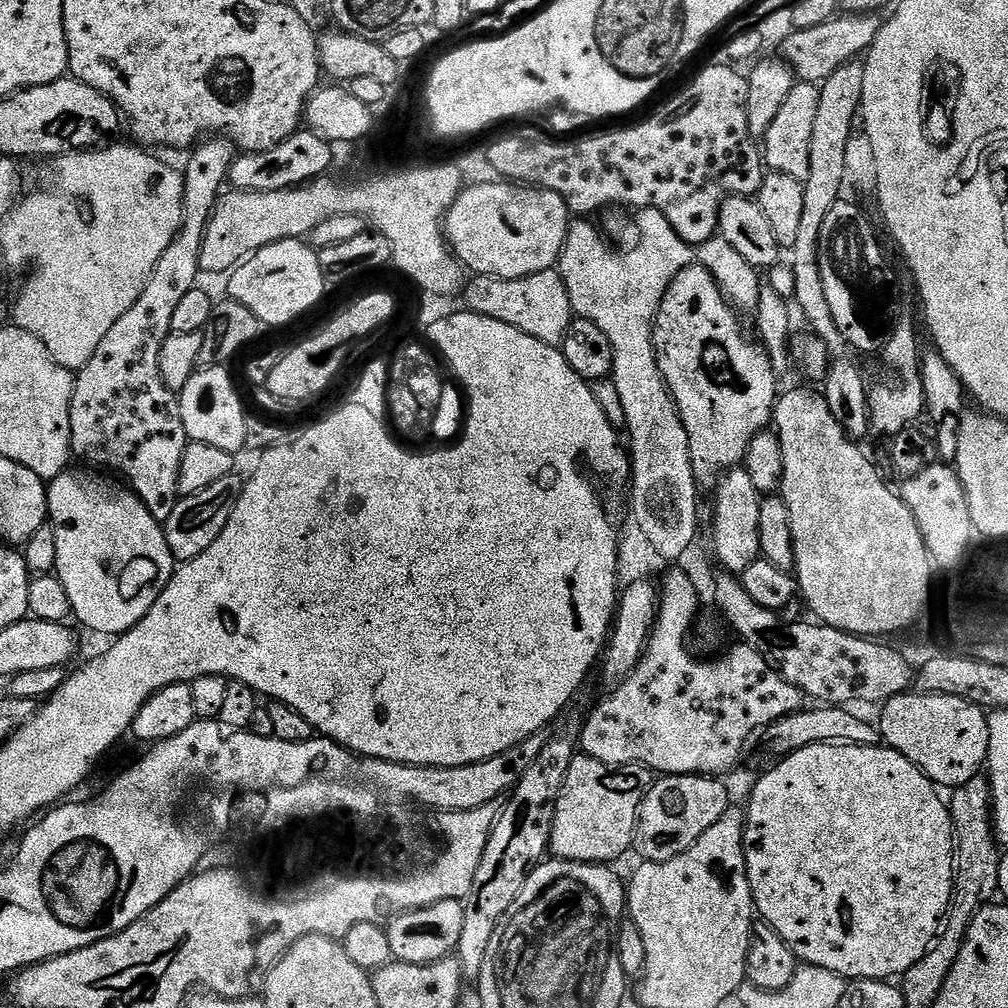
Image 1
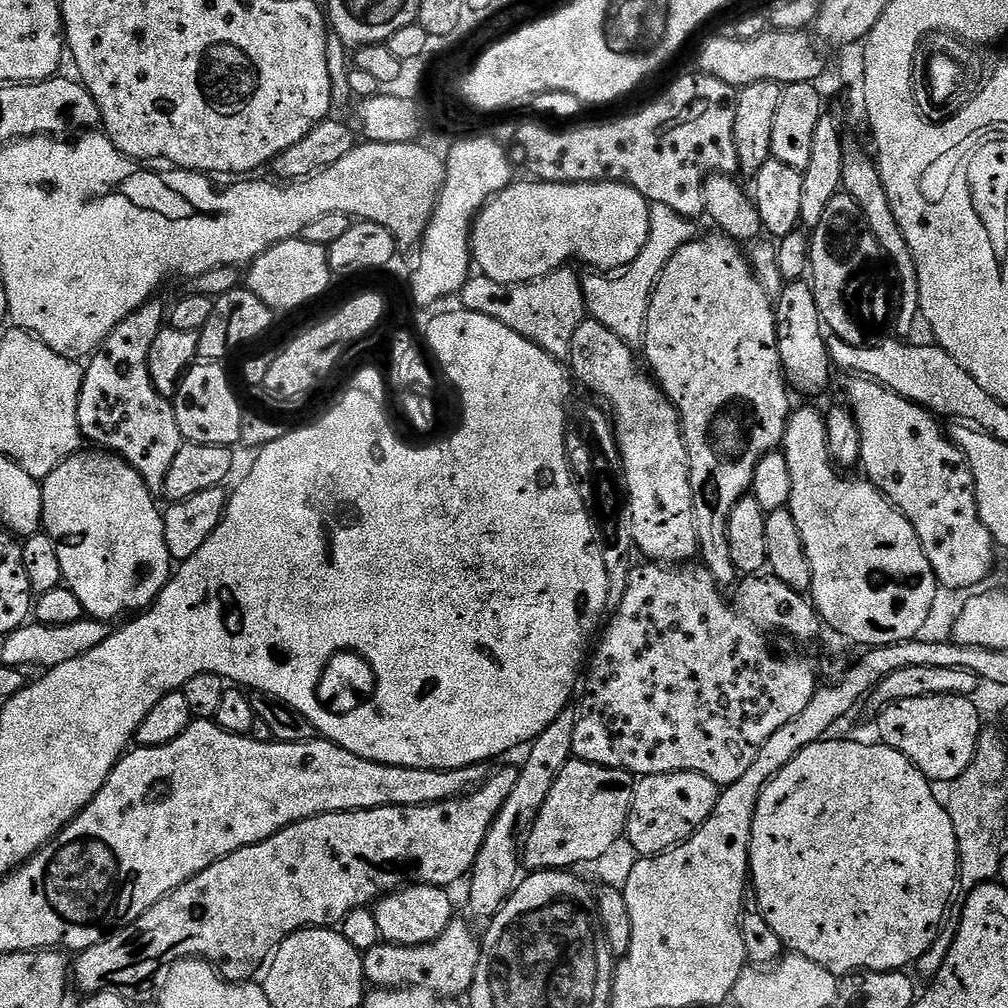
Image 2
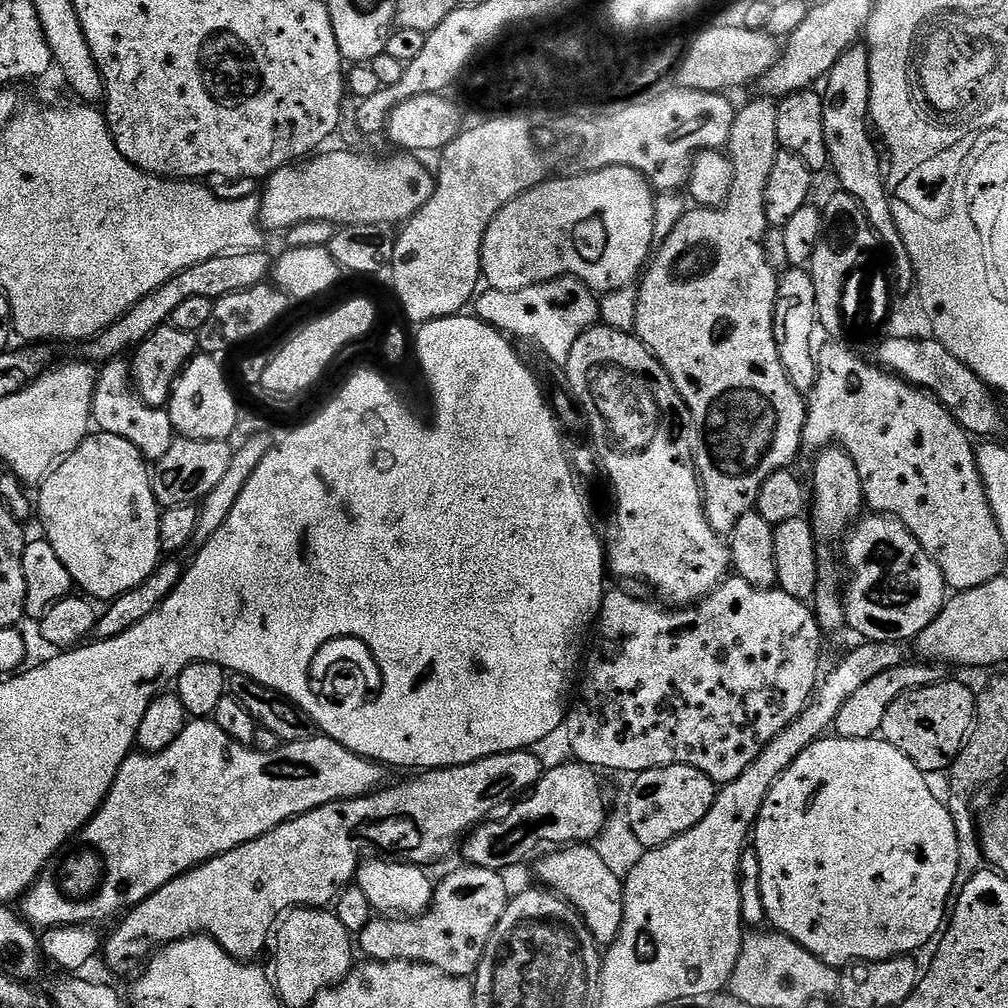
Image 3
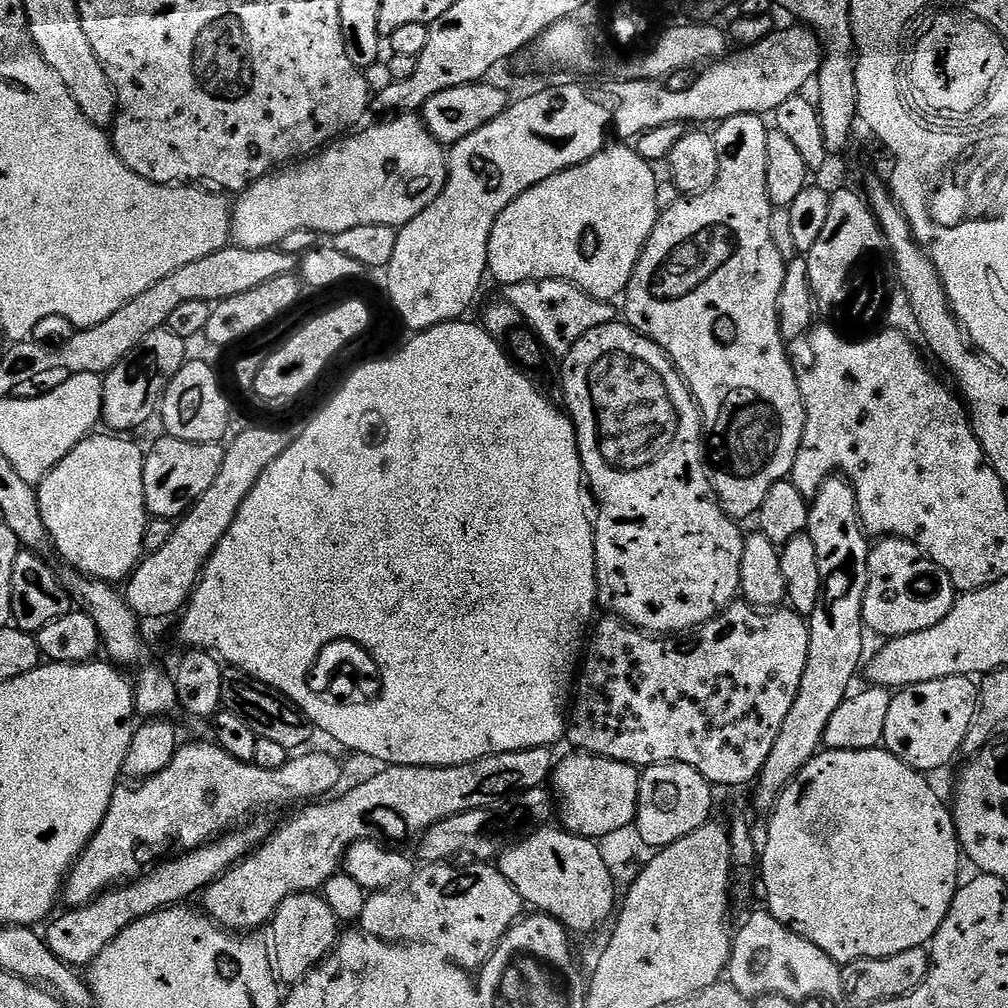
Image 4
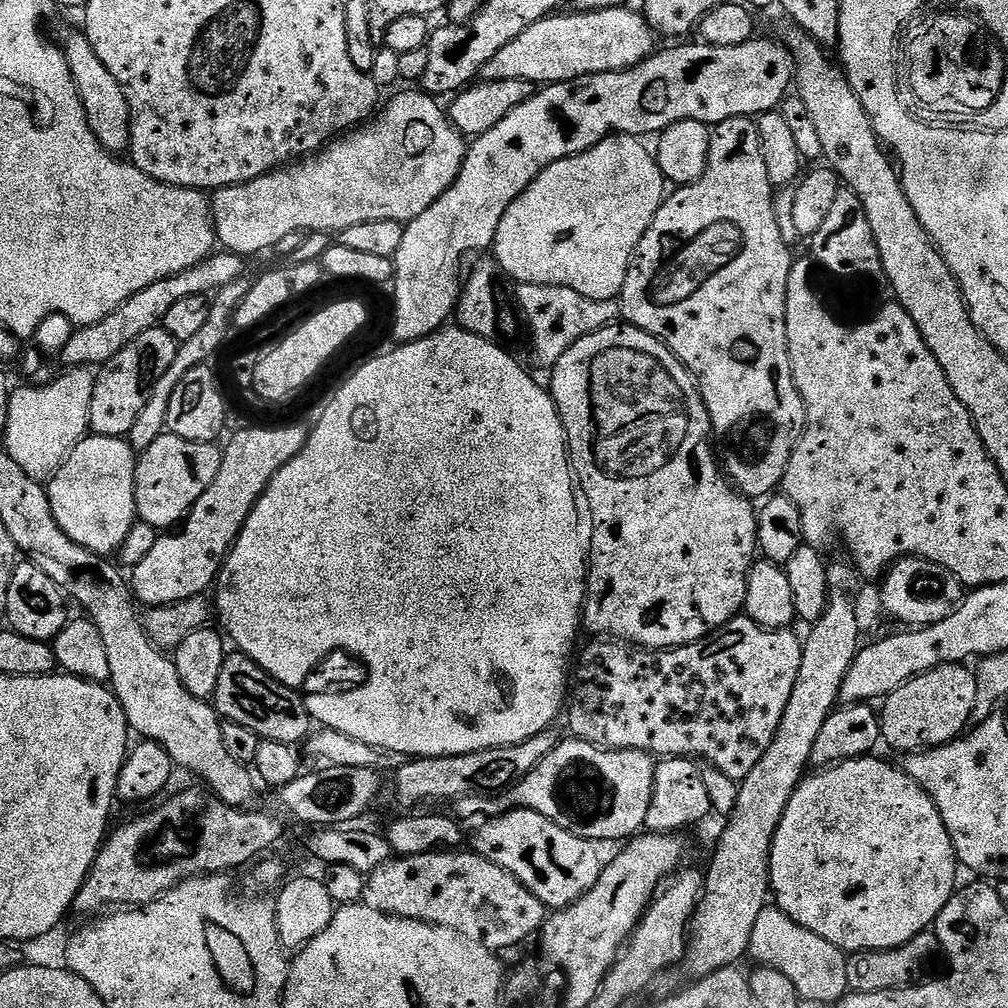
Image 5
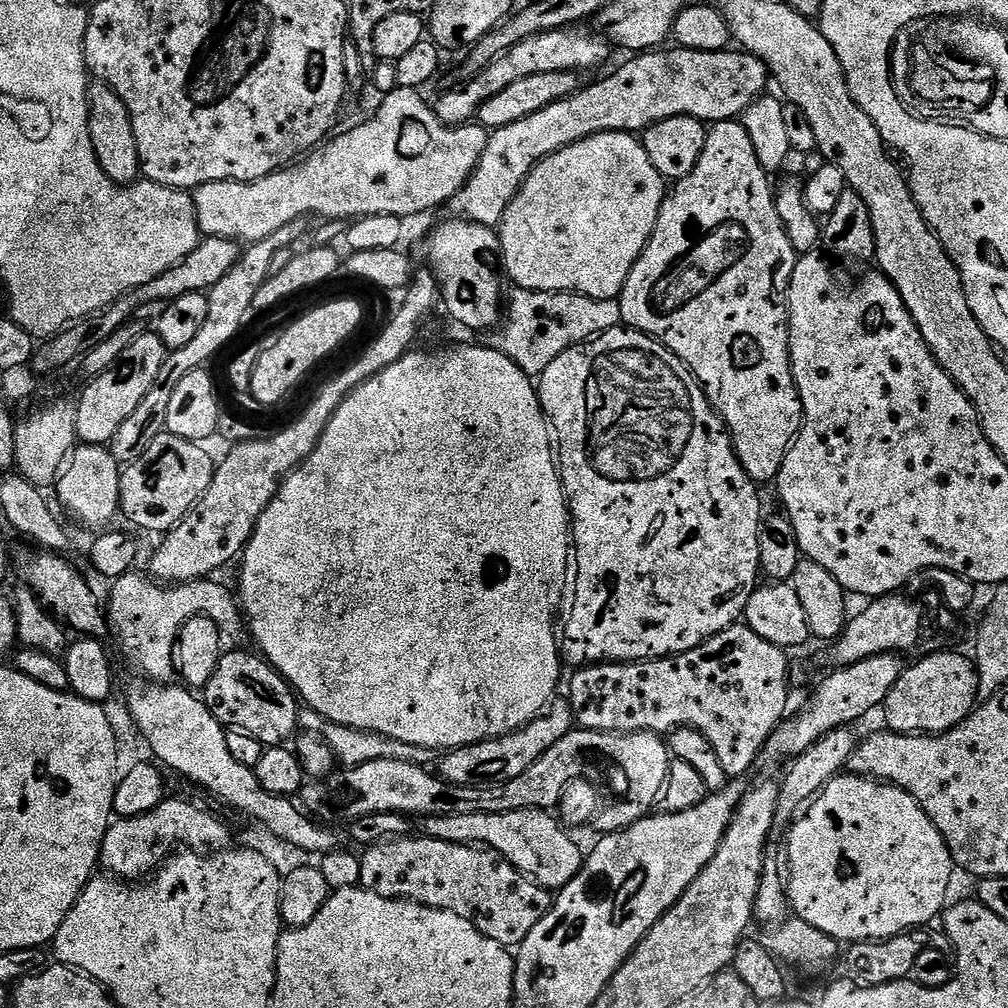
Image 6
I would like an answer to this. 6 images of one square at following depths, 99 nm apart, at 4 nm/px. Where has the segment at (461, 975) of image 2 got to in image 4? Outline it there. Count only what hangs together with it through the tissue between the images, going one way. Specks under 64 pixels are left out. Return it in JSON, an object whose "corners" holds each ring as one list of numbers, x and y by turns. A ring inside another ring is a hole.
{"corners":[[452,862,429,864,421,867,421,872,419,869,399,890,371,893,366,906,362,906,359,931,394,944,427,944,444,959,465,970,483,968,494,954,498,942,502,942,517,920,525,915,526,905,518,890,514,890,512,883,500,873,499,867,488,862,472,862,469,865,469,868,455,868,457,865]]}

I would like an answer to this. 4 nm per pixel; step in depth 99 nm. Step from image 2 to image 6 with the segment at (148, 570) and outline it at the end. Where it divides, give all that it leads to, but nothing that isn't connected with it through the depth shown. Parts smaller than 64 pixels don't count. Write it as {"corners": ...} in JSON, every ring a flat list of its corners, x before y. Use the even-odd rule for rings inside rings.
{"corners":[[85,444,77,447,64,465,54,491,60,504,80,524,88,528,104,530,120,512,120,474,122,468,117,464,107,447]]}

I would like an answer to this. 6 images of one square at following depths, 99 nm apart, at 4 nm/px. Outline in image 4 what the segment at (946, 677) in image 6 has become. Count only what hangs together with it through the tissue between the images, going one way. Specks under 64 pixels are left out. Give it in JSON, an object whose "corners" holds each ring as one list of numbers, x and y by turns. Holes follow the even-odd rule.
{"corners":[[951,676,938,678,934,682,918,682,909,688,899,689,890,702,890,711,886,714,886,730,883,747,894,753,899,760,906,762,915,772,933,774,944,768,955,756,961,755,960,747,966,734,972,728,972,722,978,711,978,684,971,676]]}

